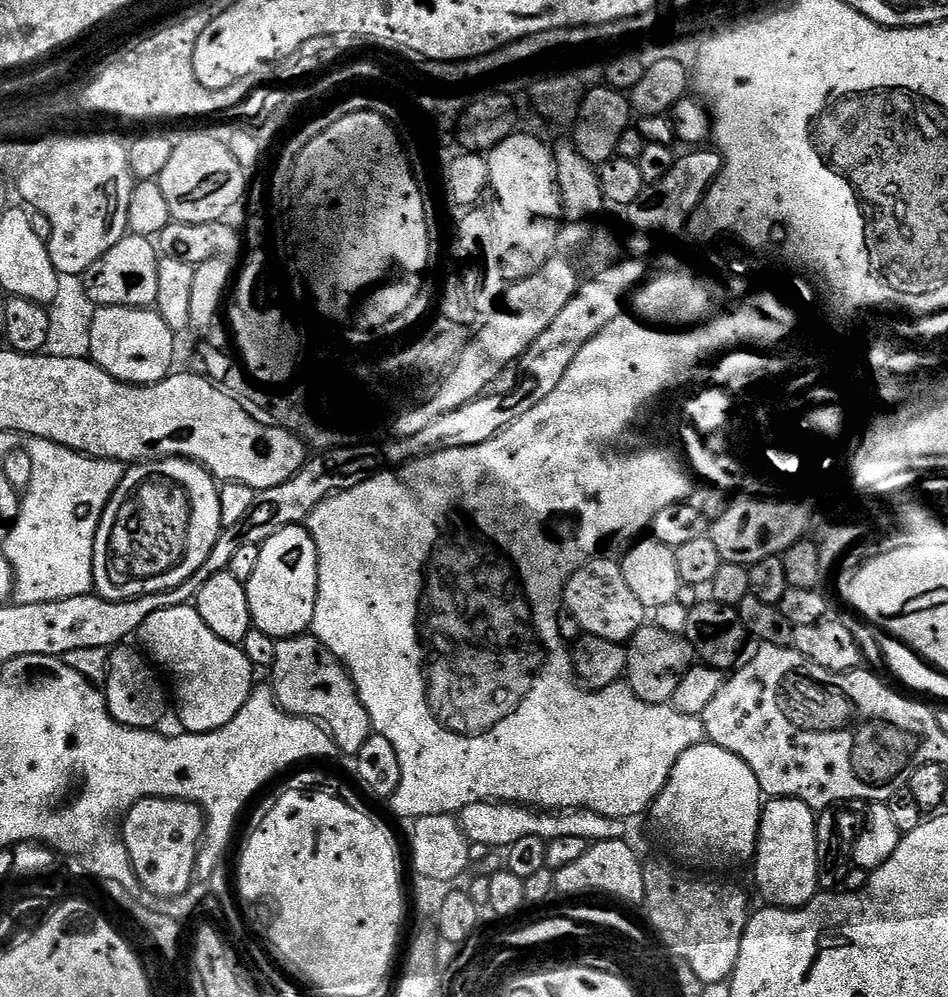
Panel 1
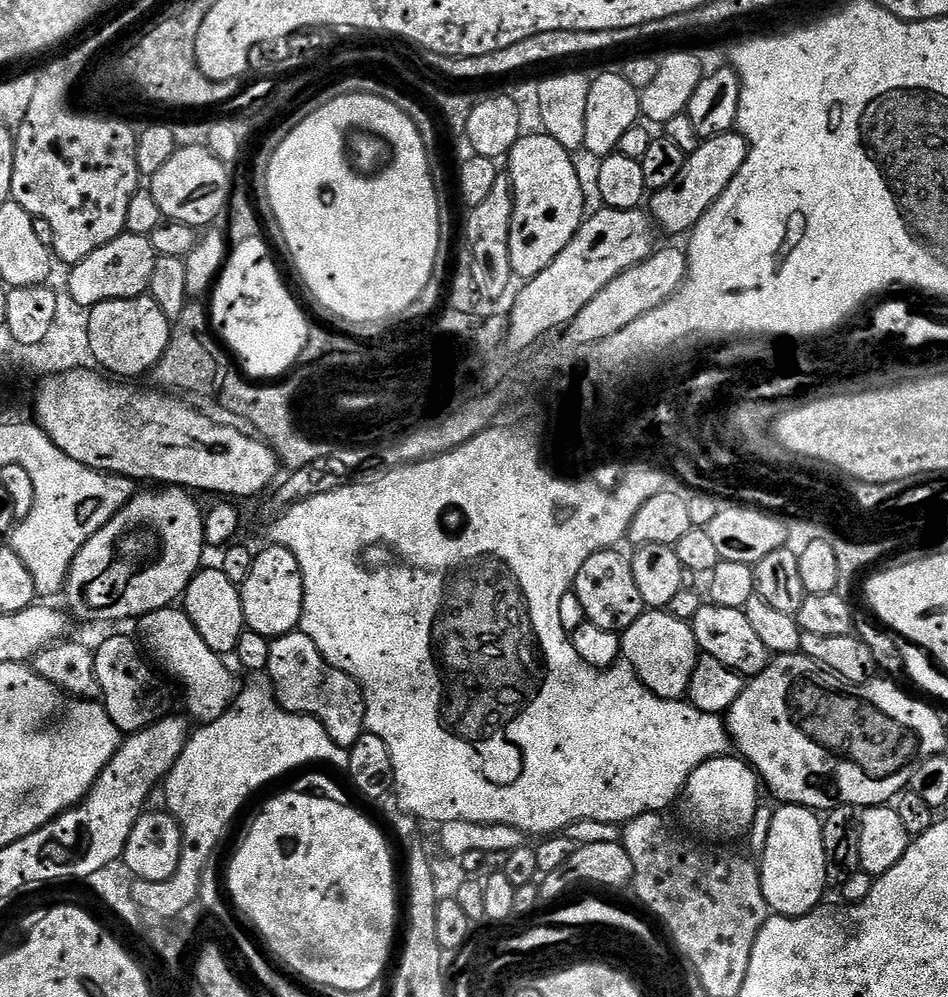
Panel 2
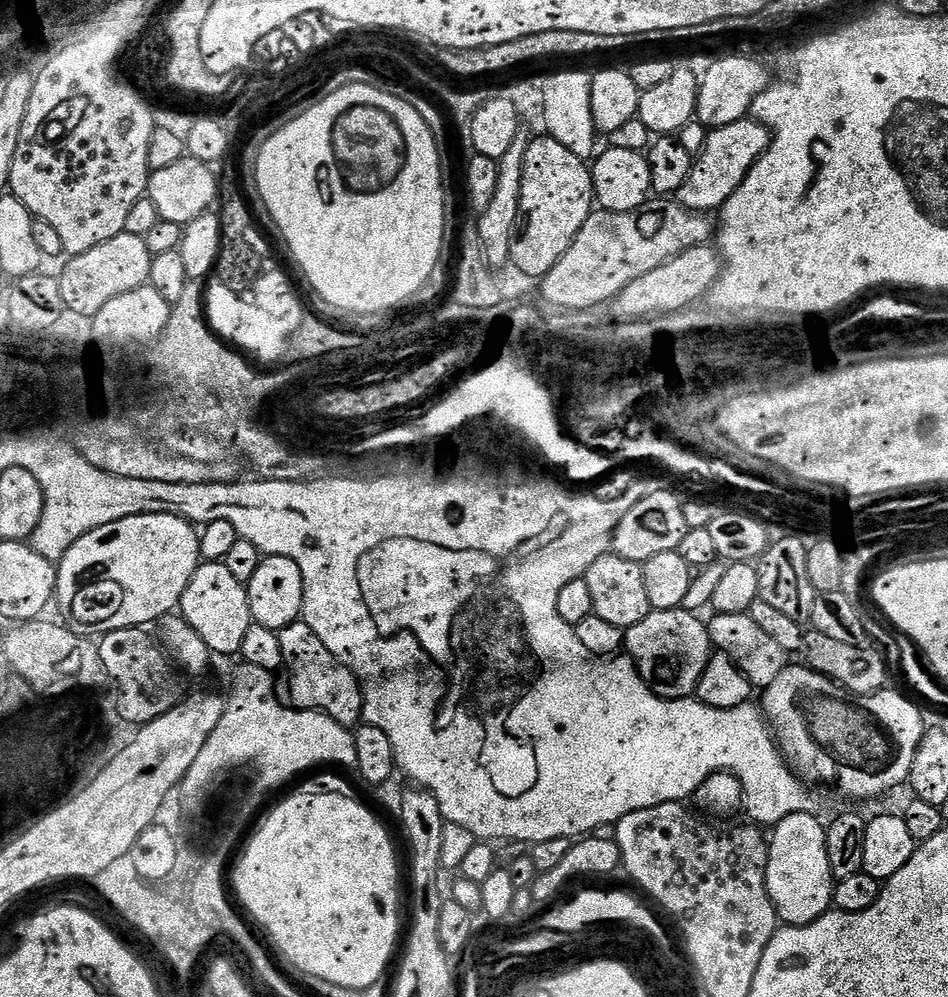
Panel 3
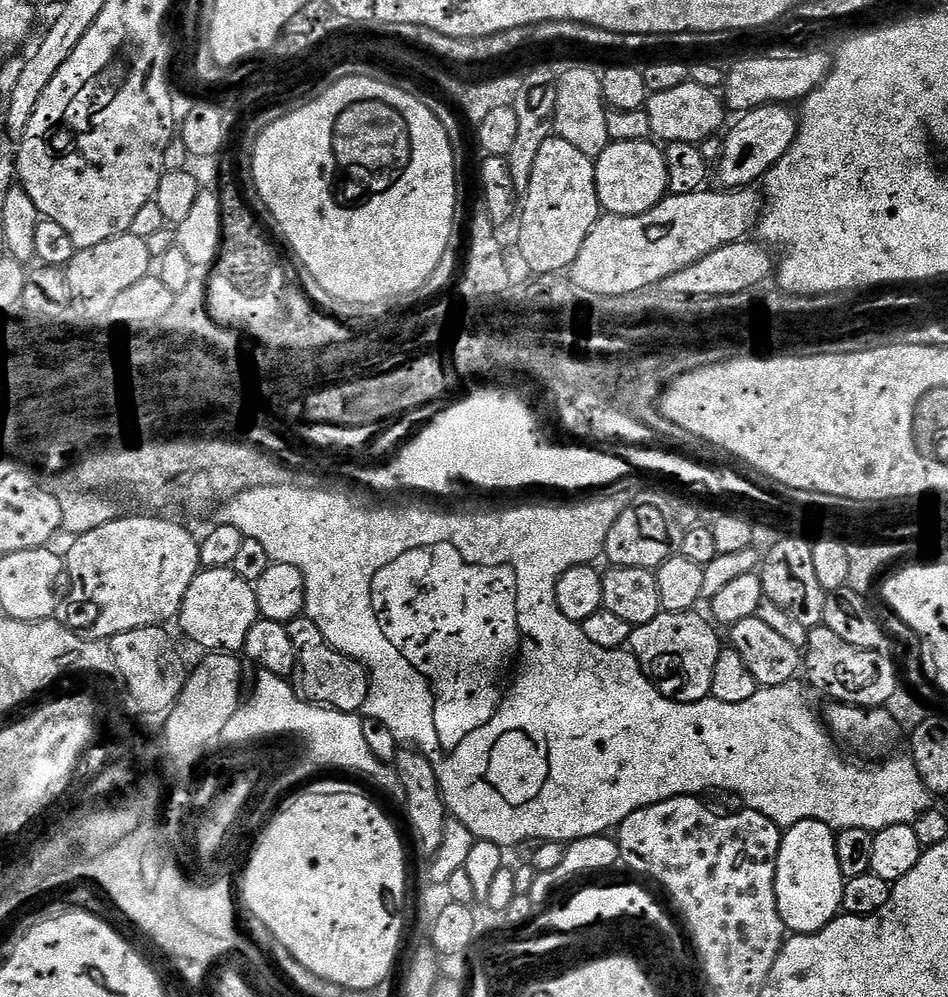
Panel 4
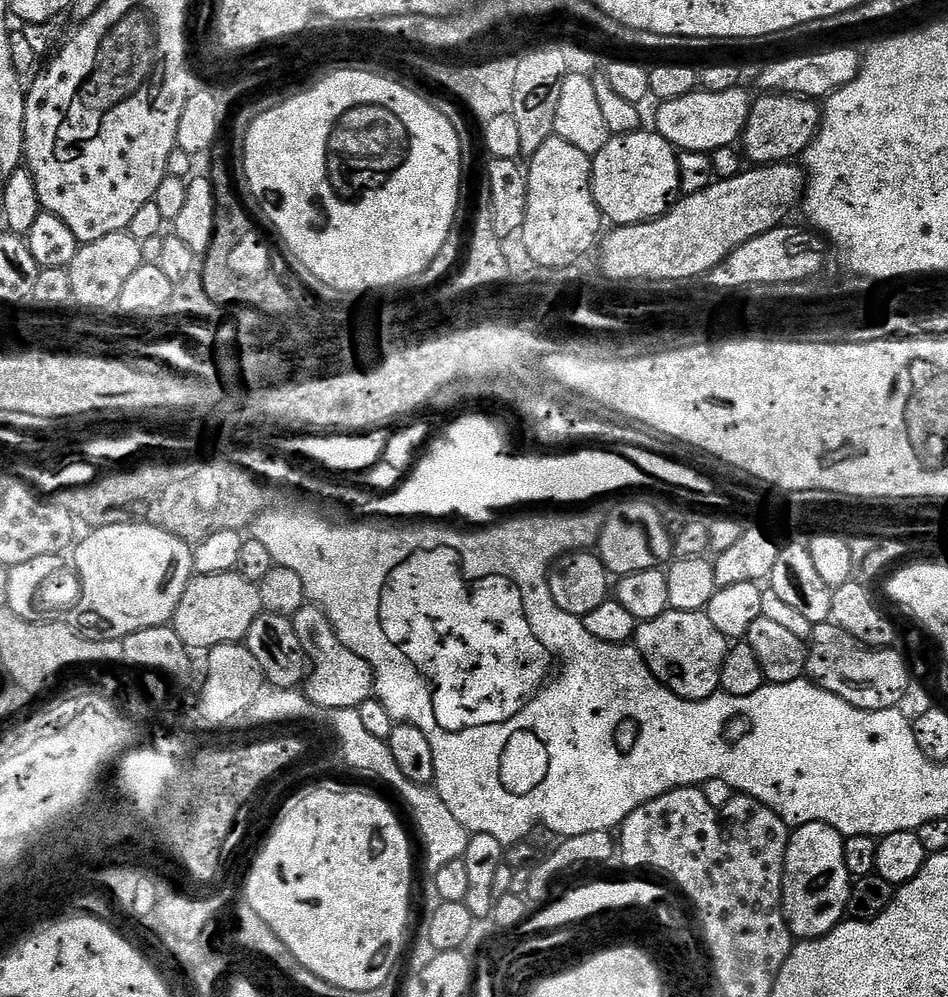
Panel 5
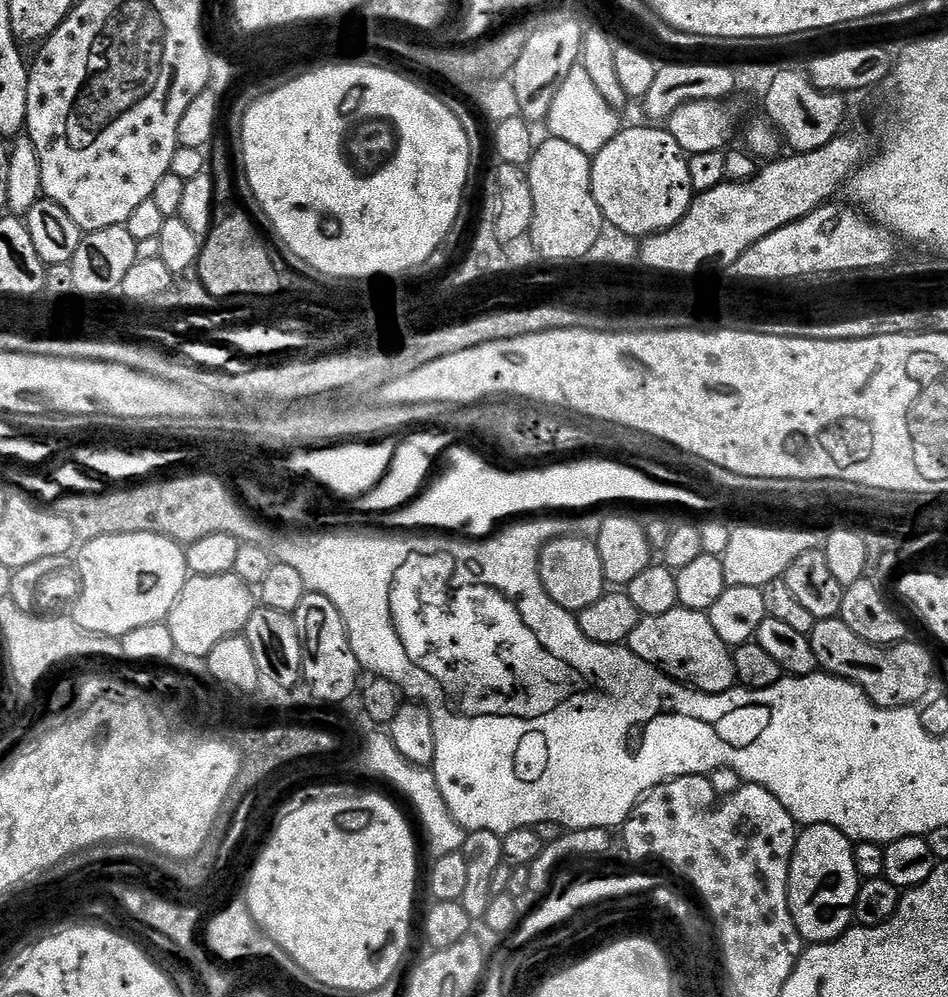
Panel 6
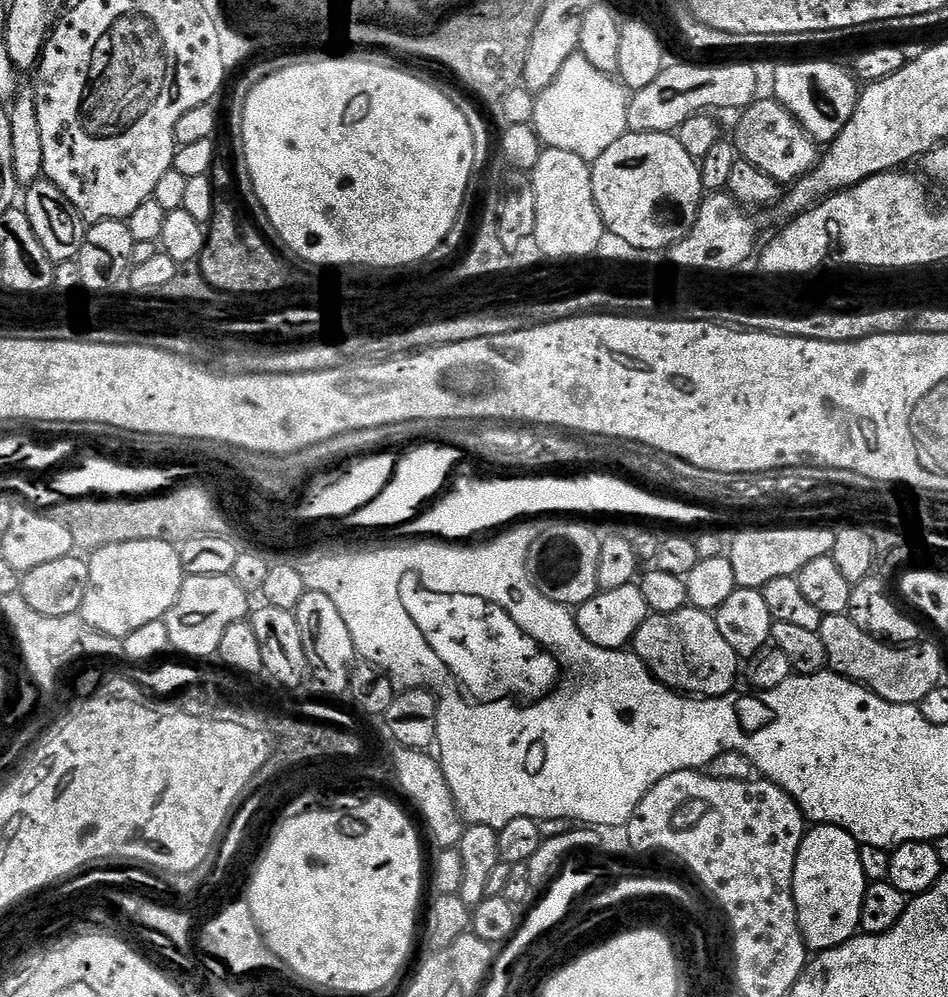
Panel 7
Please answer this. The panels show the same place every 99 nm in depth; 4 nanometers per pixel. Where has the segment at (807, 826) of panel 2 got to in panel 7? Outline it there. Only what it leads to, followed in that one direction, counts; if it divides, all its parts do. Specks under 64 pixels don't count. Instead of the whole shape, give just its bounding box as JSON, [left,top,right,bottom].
[794,824,870,953]

